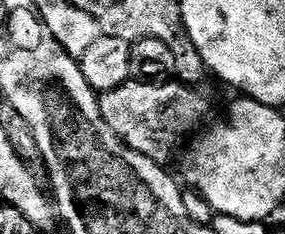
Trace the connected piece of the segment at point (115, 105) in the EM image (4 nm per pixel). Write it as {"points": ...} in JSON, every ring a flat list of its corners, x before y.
{"points":[[132,79,102,94,99,106,105,123,109,123,109,131,113,131,121,143,157,164,166,166,167,160,178,151,179,144,183,140,186,142,211,113,210,99,198,92,201,92,198,88,180,84,175,79,163,85,146,85,144,81]]}

